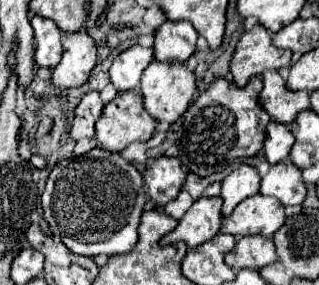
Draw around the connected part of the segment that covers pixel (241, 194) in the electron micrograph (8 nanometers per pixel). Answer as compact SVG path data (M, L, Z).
M240 165L236 171L232 171L228 177L224 177L222 181L222 213L230 215L234 211L234 207L246 199L260 193L260 175L256 171L256 167L250 165Z

